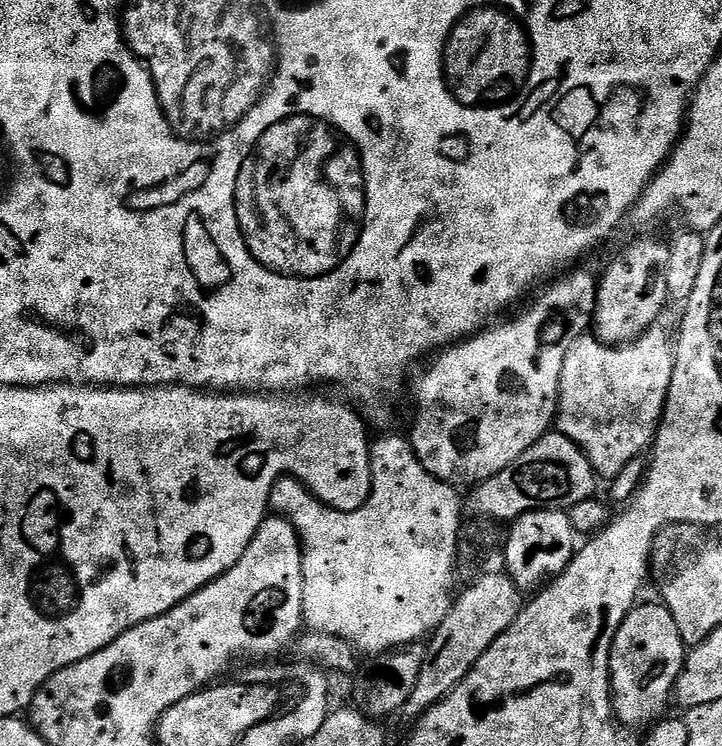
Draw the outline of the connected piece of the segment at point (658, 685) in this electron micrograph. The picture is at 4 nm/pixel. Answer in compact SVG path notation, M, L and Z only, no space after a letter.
M663 603L632 609L612 639L608 670L612 678L612 710L615 719L628 728L651 726L665 715L673 699L676 679L684 665L686 645Z

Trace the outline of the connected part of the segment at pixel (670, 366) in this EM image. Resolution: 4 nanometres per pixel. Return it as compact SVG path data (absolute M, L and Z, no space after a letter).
M653 326L648 328L642 336L639 336L637 340L632 341L631 344L618 344L618 345L610 345L610 344L603 344L602 341L597 340L595 335L592 334L585 334L579 336L577 340L575 340L572 345L570 346L570 350L566 350L566 358L562 362L562 378L560 379L560 404L556 408L556 418L554 421L555 427L558 429L563 436L566 438L570 438L570 442L574 442L576 445L581 448L584 453L586 454L586 458L590 462L590 466L596 472L597 477L603 478L605 476L605 481L610 482L617 476L618 474L622 474L622 470L626 470L626 466L630 463L631 460L637 459L641 455L640 451L647 449L649 445L653 443L654 437L656 435L657 428L660 427L660 417L664 415L664 403L668 400L668 391L670 390L670 382L672 381L672 371L674 370L674 348L673 345L670 343L670 336L668 340L668 332L664 328L660 328L661 326Z

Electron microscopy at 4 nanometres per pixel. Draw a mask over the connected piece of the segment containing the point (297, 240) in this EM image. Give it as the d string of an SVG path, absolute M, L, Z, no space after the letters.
M296 112L289 117L280 117L280 274L310 274L312 278L320 278L326 272L337 272L344 260L352 259L352 246L360 244L360 230L364 224L366 210L366 169L360 156L360 145L344 129L336 125L327 116L316 112Z

